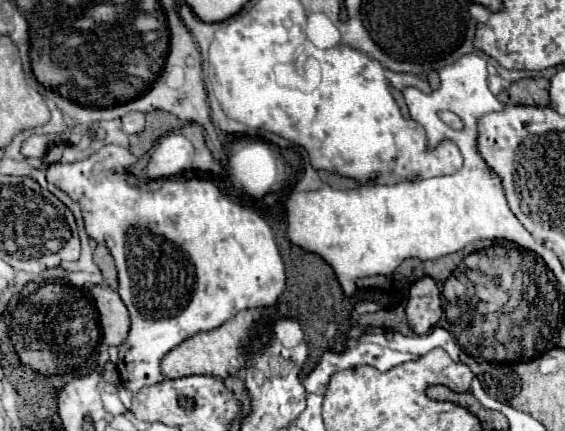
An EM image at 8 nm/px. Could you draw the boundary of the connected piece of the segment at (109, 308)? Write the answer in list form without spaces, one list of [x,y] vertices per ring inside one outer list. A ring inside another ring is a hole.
[[[99,284],[91,290],[103,328],[103,342],[107,346],[121,346],[129,334],[129,312],[115,290]]]

